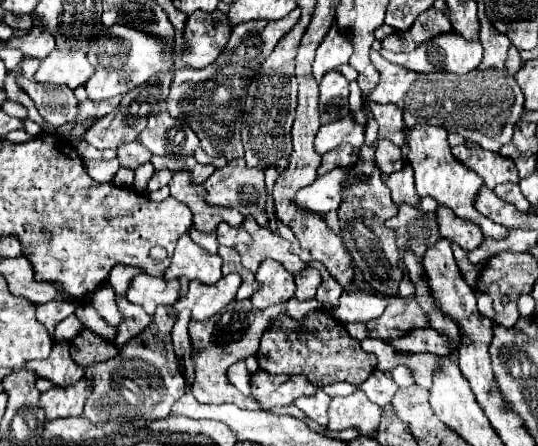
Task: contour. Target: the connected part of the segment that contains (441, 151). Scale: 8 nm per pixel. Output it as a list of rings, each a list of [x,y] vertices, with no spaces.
[[[432,124],[404,126],[404,136],[406,136],[406,144],[408,144],[406,158],[408,158],[410,166],[414,168],[414,180],[416,180],[418,194],[430,194],[438,204],[448,206],[458,218],[478,224],[482,228],[484,236],[502,238],[508,234],[508,230],[504,226],[498,226],[496,222],[488,220],[478,210],[474,210],[474,194],[478,194],[478,190],[484,182],[474,170],[470,170],[468,166],[464,166],[462,162],[458,162],[452,156],[450,146],[446,142],[448,130],[444,126],[432,126]]]

